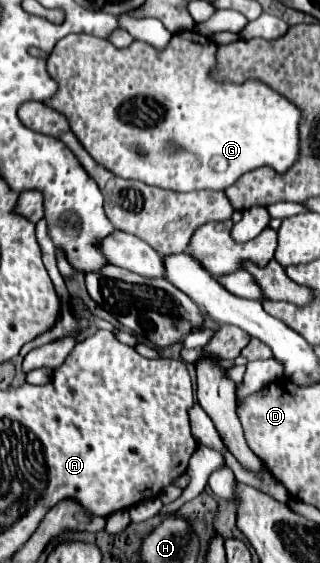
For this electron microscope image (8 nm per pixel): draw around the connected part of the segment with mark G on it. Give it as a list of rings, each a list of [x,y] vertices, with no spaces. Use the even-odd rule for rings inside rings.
[[[178,32],[174,34],[174,38],[170,40],[170,44],[166,46],[166,50],[158,52],[154,50],[150,44],[134,40],[128,48],[114,48],[108,40],[104,38],[96,38],[96,36],[88,36],[88,34],[70,34],[66,38],[62,38],[48,62],[46,68],[50,70],[50,76],[54,78],[54,82],[58,82],[58,94],[54,94],[54,98],[46,100],[46,106],[50,106],[52,110],[58,110],[60,114],[66,116],[74,136],[78,138],[78,142],[86,148],[86,152],[106,170],[114,172],[120,178],[130,178],[130,180],[140,180],[148,186],[158,186],[158,188],[166,188],[166,190],[174,190],[174,192],[192,192],[192,190],[226,190],[228,186],[232,186],[242,174],[262,168],[262,166],[270,166],[276,172],[286,172],[296,160],[298,160],[298,124],[300,124],[300,110],[292,104],[286,102],[284,96],[280,96],[278,92],[274,92],[272,88],[268,88],[262,82],[244,82],[244,84],[230,84],[230,82],[216,82],[208,76],[208,72],[214,68],[216,64],[216,44],[196,32]]]

